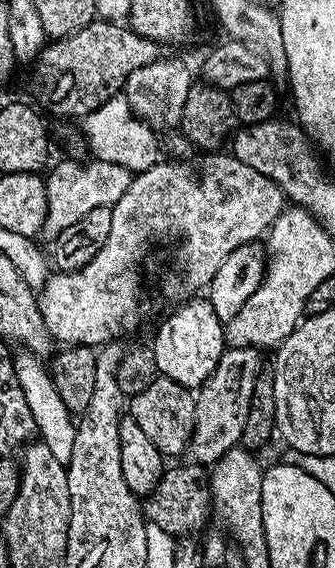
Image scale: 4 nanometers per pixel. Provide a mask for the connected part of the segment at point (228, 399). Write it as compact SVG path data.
M255 346L225 349L212 375L199 387L194 432L187 448L195 465L211 468L223 454L241 445L242 428L246 428L246 416L250 412L250 396L254 396L254 380L262 369L260 354Z

